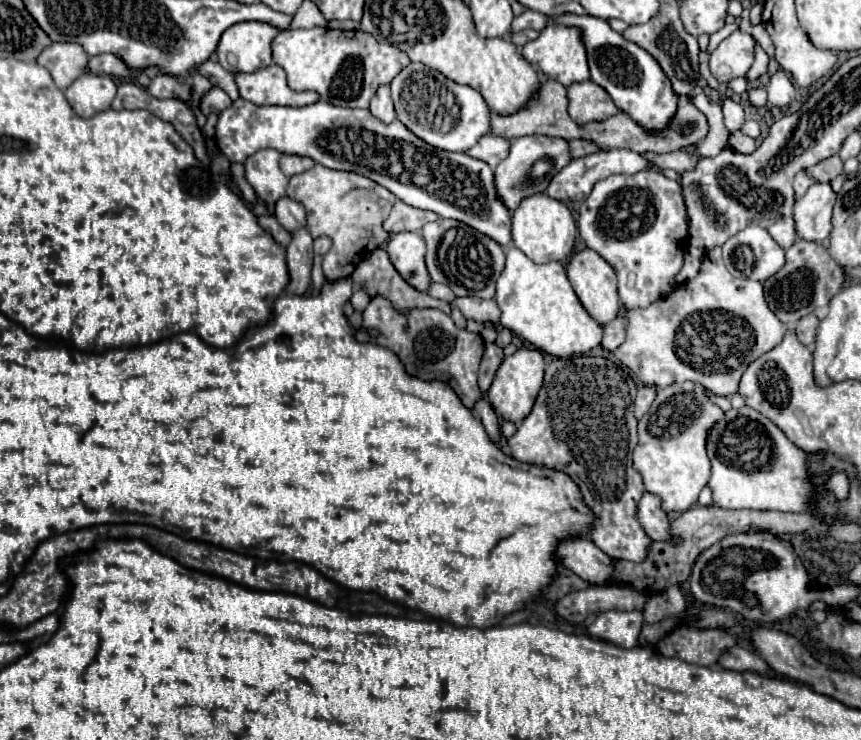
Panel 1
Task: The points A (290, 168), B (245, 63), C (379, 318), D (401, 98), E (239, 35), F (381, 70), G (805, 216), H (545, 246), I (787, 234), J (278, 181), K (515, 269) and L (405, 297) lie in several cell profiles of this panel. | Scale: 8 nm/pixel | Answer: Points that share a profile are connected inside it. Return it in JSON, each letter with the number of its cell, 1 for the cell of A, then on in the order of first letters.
{"A":1,"B":2,"C":3,"D":4,"E":2,"F":5,"G":6,"H":7,"I":8,"J":9,"K":10,"L":11}

